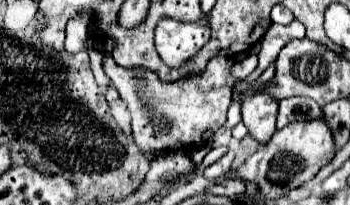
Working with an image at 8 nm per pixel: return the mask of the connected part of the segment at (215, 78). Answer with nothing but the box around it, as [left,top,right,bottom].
[103,54,238,152]

